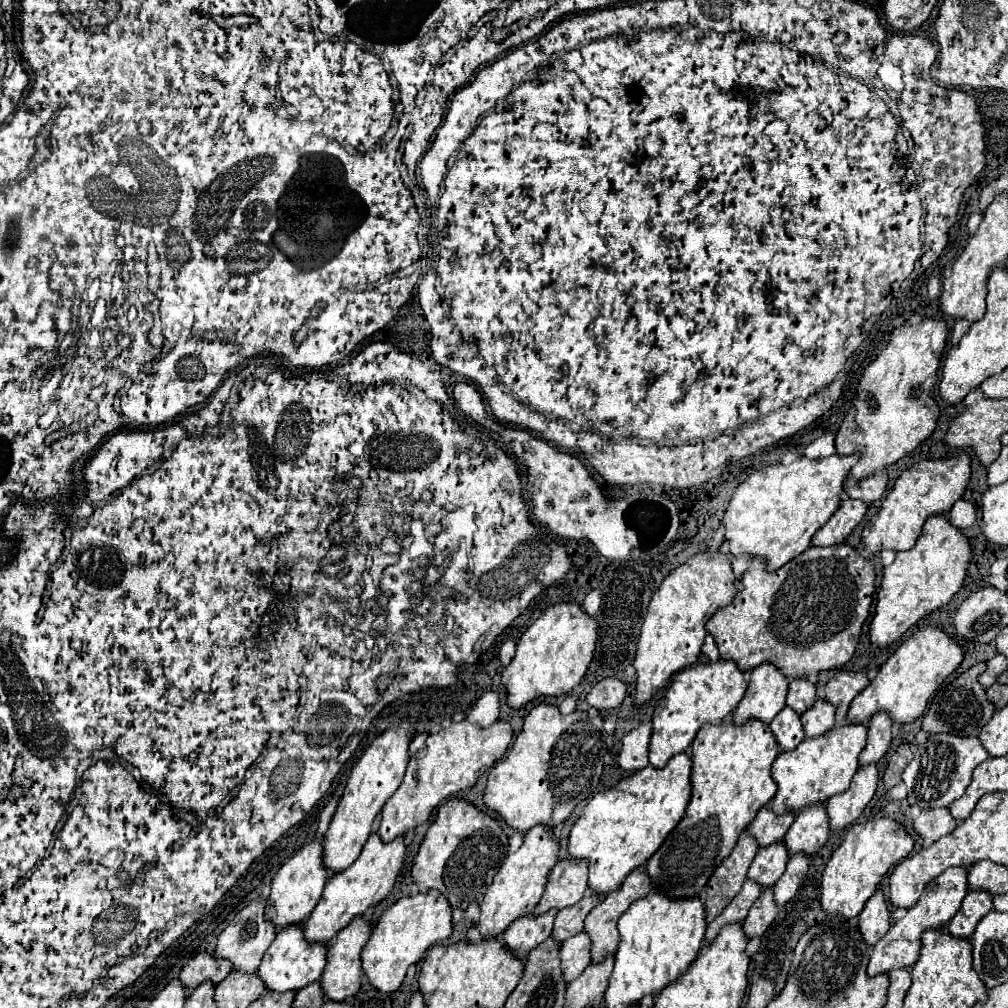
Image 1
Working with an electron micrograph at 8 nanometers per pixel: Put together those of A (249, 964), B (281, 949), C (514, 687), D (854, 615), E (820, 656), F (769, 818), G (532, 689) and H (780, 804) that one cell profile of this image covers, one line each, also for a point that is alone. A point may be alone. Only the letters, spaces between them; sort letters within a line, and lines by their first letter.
A
B
C G
D E
F
H

